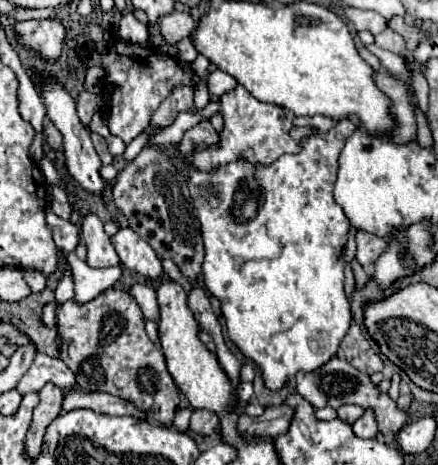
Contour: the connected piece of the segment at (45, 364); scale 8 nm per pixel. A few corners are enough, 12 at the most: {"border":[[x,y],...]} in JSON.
{"border":[[49,355],[35,357],[19,381],[21,395],[39,393],[51,381],[75,389],[73,371]]}

